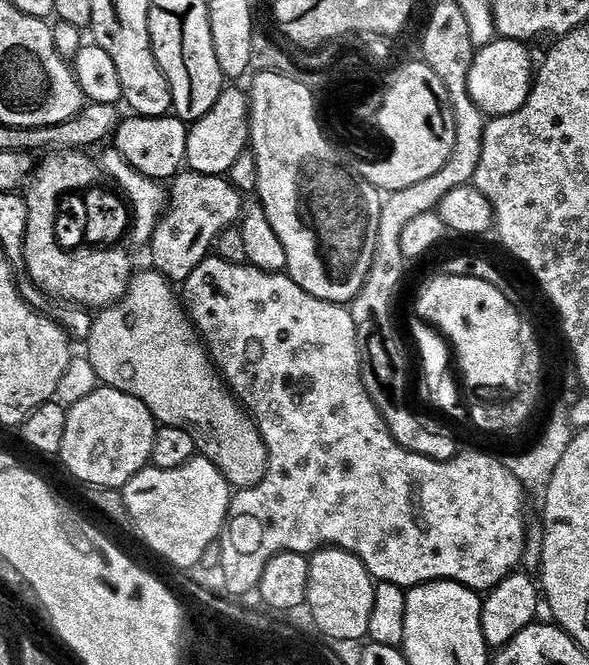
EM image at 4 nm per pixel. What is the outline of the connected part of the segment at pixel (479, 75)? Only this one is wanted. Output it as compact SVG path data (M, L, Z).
M496 38L473 55L468 71L468 92L485 117L509 116L527 104L534 83L534 64L532 68L528 48L527 43L519 40Z

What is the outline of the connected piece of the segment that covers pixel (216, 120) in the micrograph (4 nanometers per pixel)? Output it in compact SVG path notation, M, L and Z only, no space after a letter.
M236 86L225 87L217 104L191 125L188 133L187 167L202 175L223 177L230 173L228 171L239 162L244 148L246 152L250 144L249 109L250 100L245 93L243 96Z

